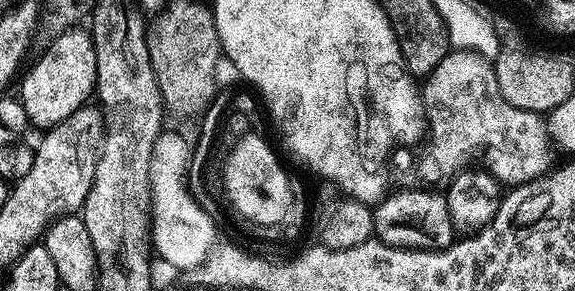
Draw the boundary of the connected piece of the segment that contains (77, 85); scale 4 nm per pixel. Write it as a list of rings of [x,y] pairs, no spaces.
[[[76,27],[65,31],[46,47],[48,49],[36,59],[35,66],[22,74],[23,86],[17,92],[28,122],[32,126],[35,124],[39,131],[53,128],[57,123],[69,119],[69,115],[84,108],[90,102],[87,101],[90,97],[92,100],[97,79],[95,45],[86,28]]]

